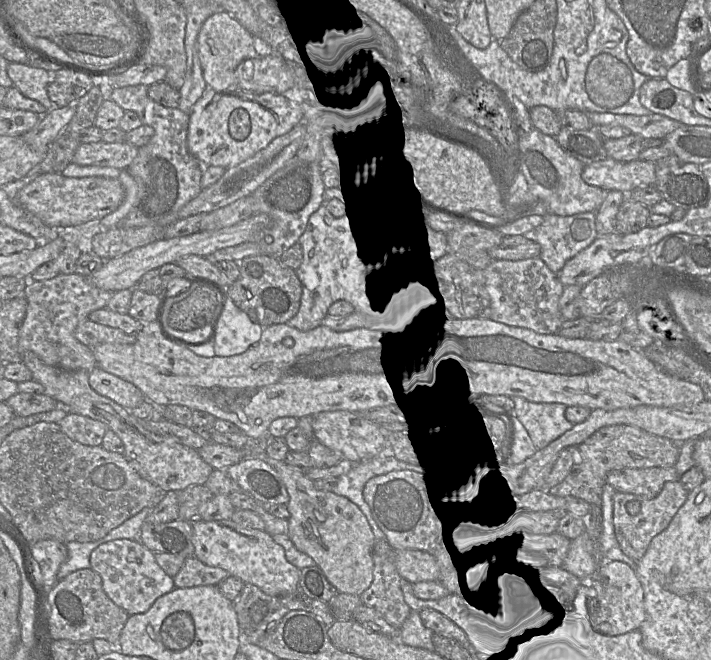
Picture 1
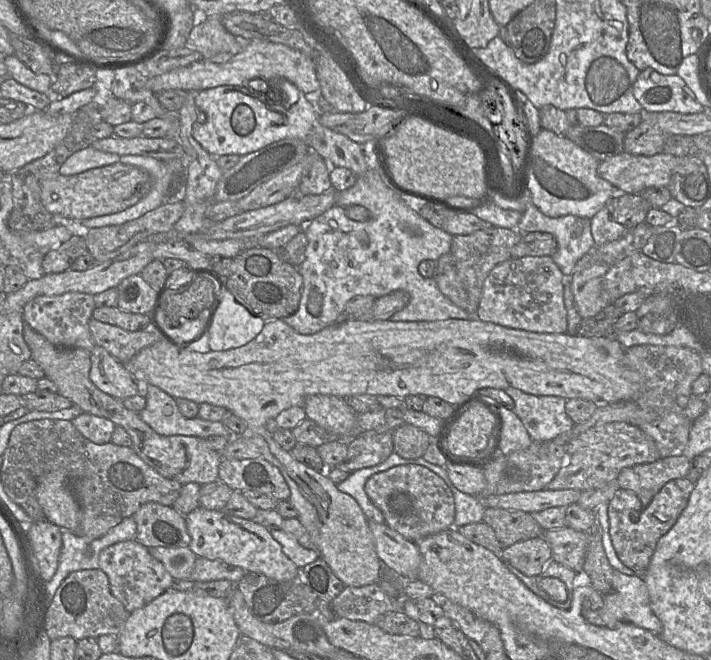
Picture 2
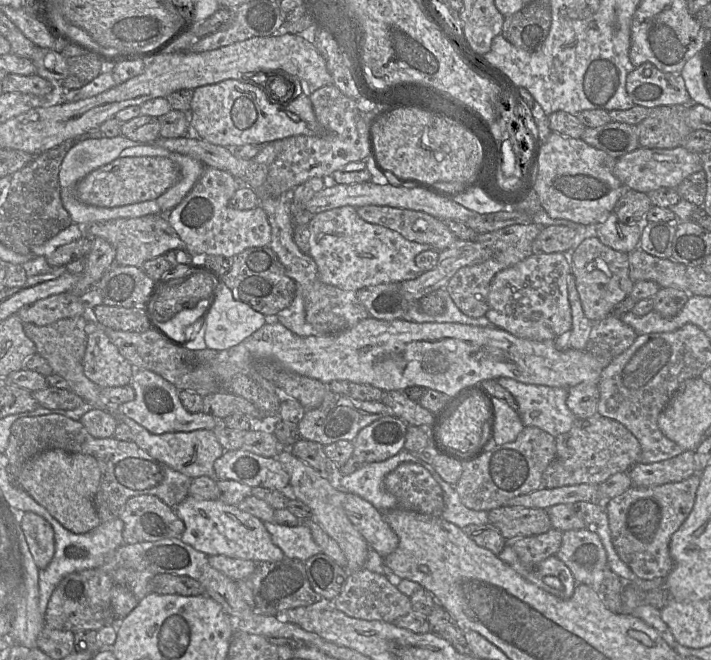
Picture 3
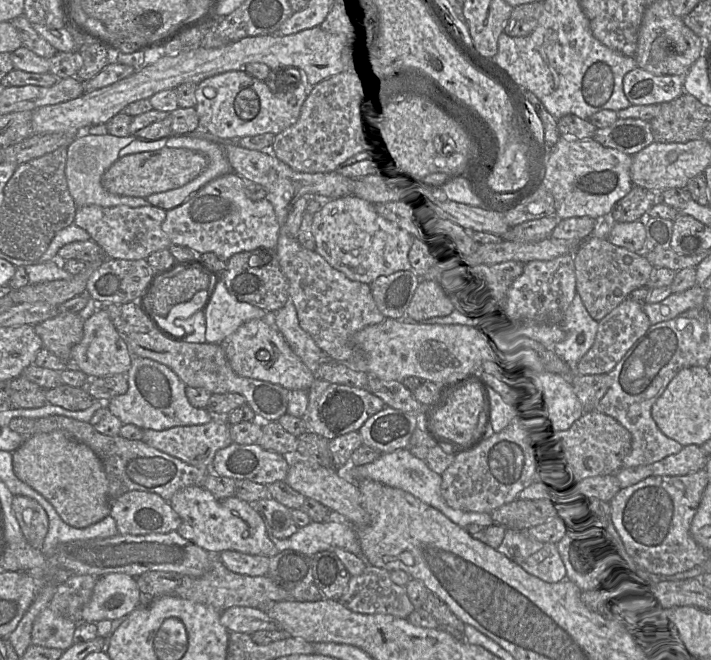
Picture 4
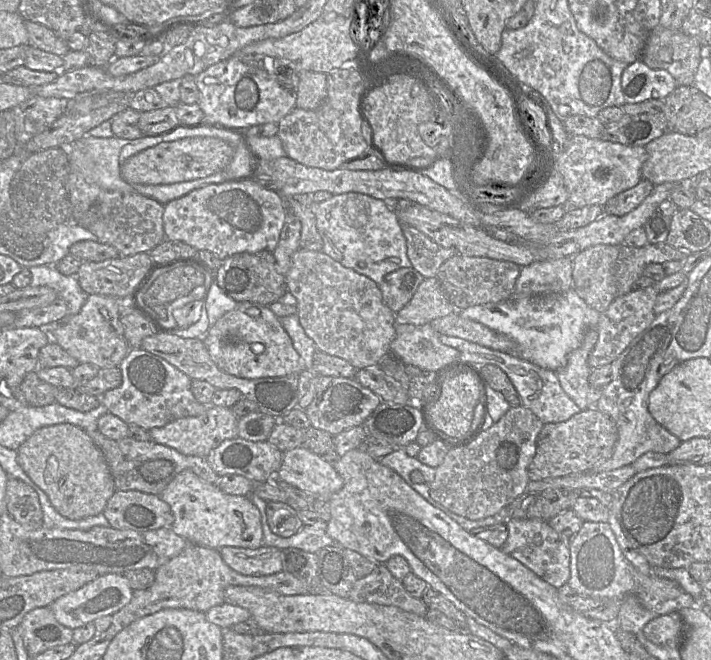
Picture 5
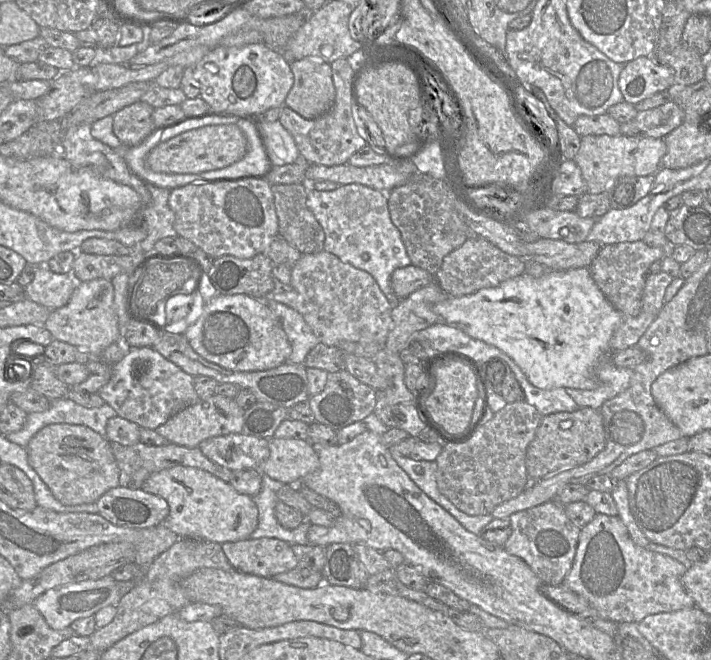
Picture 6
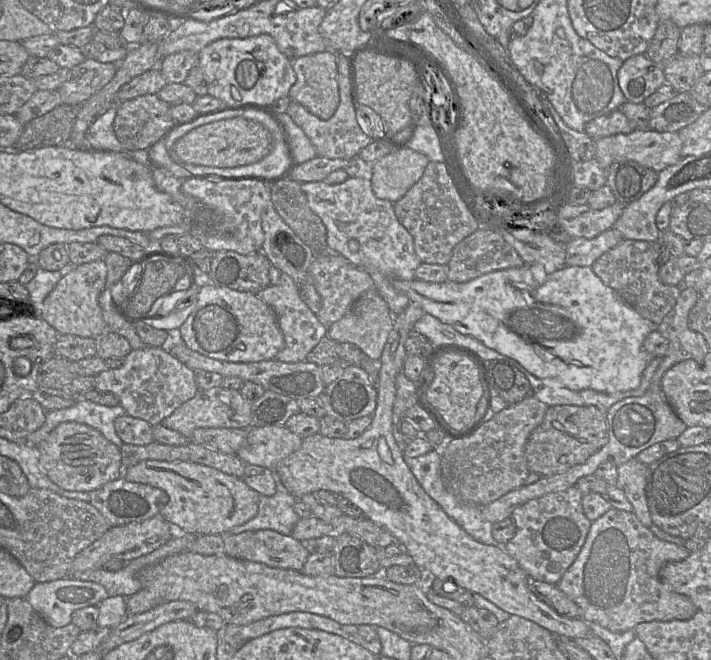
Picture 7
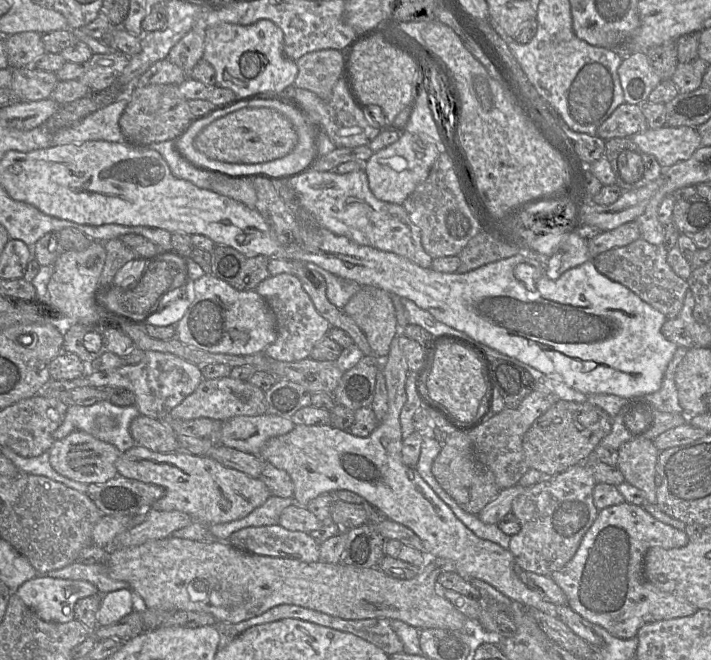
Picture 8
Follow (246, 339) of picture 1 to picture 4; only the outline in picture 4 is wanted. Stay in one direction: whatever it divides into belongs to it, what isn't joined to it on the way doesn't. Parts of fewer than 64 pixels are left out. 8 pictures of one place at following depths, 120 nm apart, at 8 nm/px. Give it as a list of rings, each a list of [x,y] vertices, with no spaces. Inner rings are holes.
[[[220,279],[205,313],[206,342],[221,344],[245,322],[263,319],[267,311],[247,302],[238,301],[228,292],[223,280]]]

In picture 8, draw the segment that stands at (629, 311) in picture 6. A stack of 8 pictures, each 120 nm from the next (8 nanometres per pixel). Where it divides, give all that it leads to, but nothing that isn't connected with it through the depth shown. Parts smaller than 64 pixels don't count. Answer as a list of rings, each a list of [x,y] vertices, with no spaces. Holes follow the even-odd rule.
[[[640,238],[626,246],[599,254],[593,259],[593,263],[601,274],[624,285],[669,319],[676,317],[682,309],[689,285],[687,280],[680,278],[672,270],[667,262],[667,254],[663,244],[653,245]]]

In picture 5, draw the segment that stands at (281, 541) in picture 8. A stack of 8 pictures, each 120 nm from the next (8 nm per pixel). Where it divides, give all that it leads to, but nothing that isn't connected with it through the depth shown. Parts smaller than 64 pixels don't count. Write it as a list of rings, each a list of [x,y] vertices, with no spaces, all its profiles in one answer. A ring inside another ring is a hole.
[[[225,546],[219,551],[229,567],[244,575],[264,576],[283,570],[283,552],[273,546],[256,549]]]

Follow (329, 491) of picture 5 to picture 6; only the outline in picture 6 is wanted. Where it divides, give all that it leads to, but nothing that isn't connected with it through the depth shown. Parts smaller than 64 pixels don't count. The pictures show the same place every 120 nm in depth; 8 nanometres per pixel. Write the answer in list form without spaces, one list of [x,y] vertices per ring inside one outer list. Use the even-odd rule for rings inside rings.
[[[276,438],[269,439],[270,455],[267,460],[261,464],[260,471],[267,474],[274,480],[285,485],[297,485],[301,480],[316,471],[319,467],[319,457],[314,446],[309,440]]]

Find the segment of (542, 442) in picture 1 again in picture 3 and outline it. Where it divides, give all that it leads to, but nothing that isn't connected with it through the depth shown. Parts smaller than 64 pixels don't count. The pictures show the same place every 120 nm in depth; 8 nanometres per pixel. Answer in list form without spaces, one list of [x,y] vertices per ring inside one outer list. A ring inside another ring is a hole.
[[[499,377],[496,381],[517,401],[525,427],[538,427],[556,438],[568,432],[577,420],[566,404],[568,389],[525,384],[507,377]]]

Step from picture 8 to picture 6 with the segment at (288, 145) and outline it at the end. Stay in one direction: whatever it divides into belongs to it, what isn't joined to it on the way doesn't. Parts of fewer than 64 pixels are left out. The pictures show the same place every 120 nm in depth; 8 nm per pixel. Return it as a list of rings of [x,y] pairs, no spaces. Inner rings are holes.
[[[236,124],[208,125],[159,143],[148,153],[146,163],[156,173],[200,174],[232,165],[241,160],[247,151],[247,138]]]

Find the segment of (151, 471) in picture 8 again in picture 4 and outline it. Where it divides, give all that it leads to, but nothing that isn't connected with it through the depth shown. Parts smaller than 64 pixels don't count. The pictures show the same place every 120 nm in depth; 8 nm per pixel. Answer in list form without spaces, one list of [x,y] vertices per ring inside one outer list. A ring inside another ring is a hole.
[[[188,486],[176,492],[169,504],[182,520],[181,526],[177,529],[178,534],[211,555],[222,551],[238,551],[271,557],[278,553],[267,535],[263,516],[251,503],[236,496],[216,498],[204,487]]]

